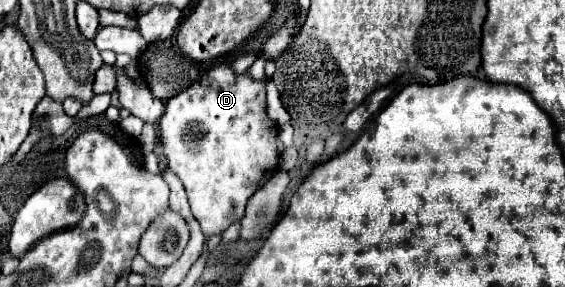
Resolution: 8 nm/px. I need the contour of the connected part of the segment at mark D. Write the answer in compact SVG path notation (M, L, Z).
M227 64L211 68L199 82L167 100L165 114L159 120L159 140L163 144L169 168L179 176L187 190L191 212L201 224L205 236L219 234L233 222L241 220L247 200L279 168L277 124L271 122L265 110L265 84L253 80L247 72L239 76L233 74Z

